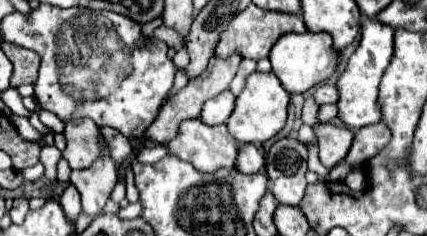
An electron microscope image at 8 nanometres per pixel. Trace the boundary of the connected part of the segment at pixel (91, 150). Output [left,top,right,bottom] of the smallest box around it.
[62,118,102,168]

